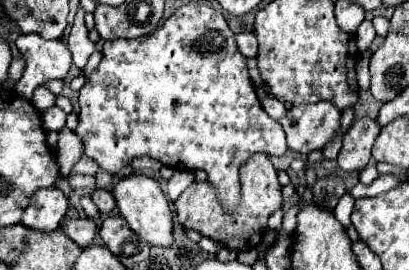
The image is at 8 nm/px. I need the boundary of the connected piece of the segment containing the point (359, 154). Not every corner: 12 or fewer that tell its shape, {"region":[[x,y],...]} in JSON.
{"region":[[361,117],[343,135],[337,163],[365,169],[379,125]]}

